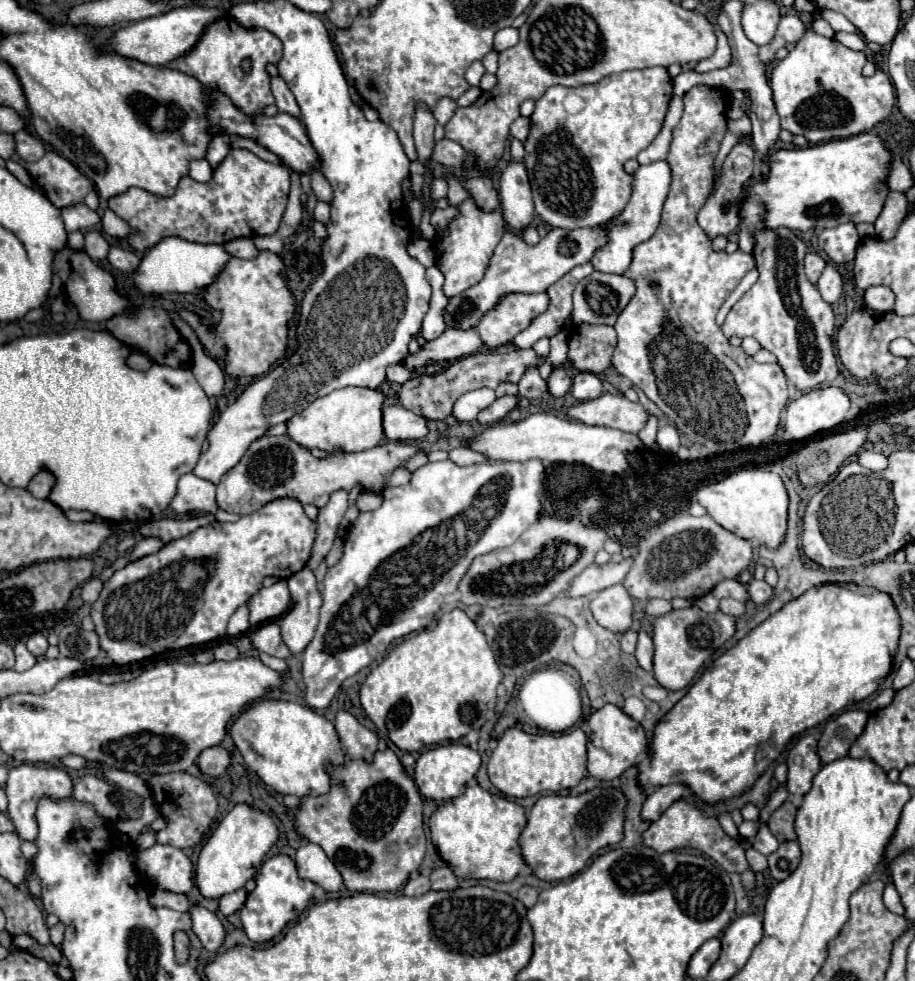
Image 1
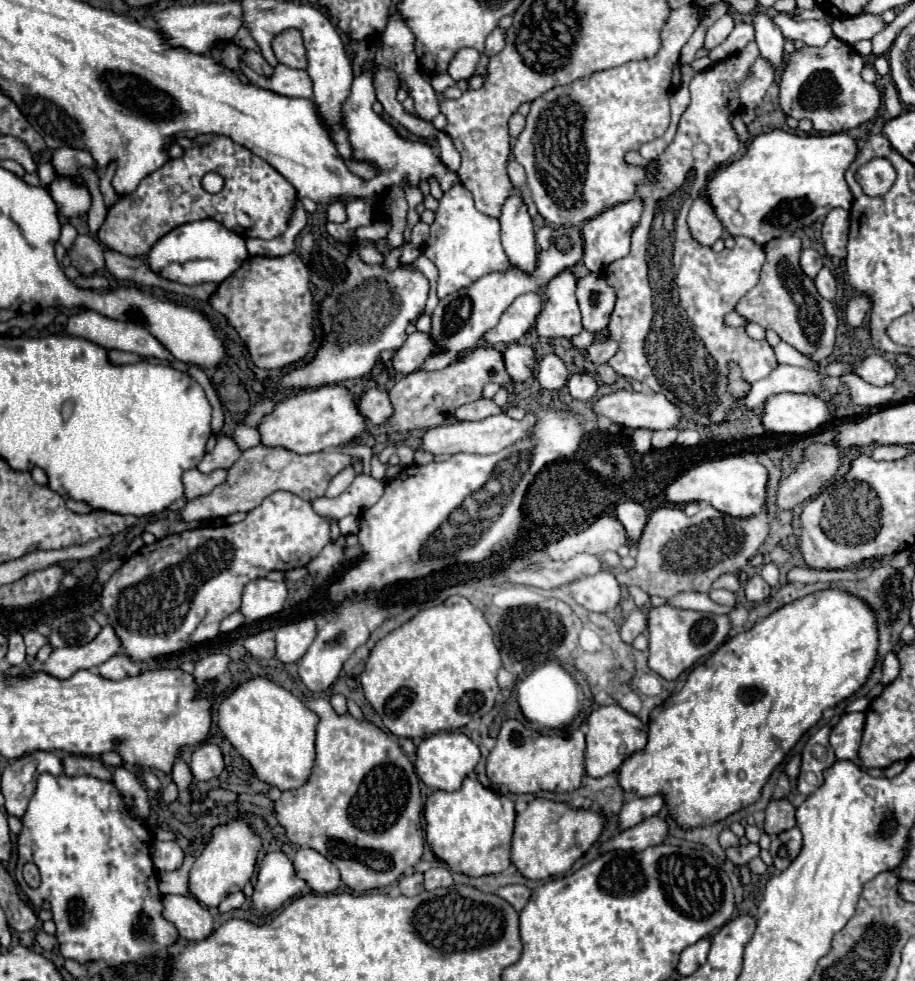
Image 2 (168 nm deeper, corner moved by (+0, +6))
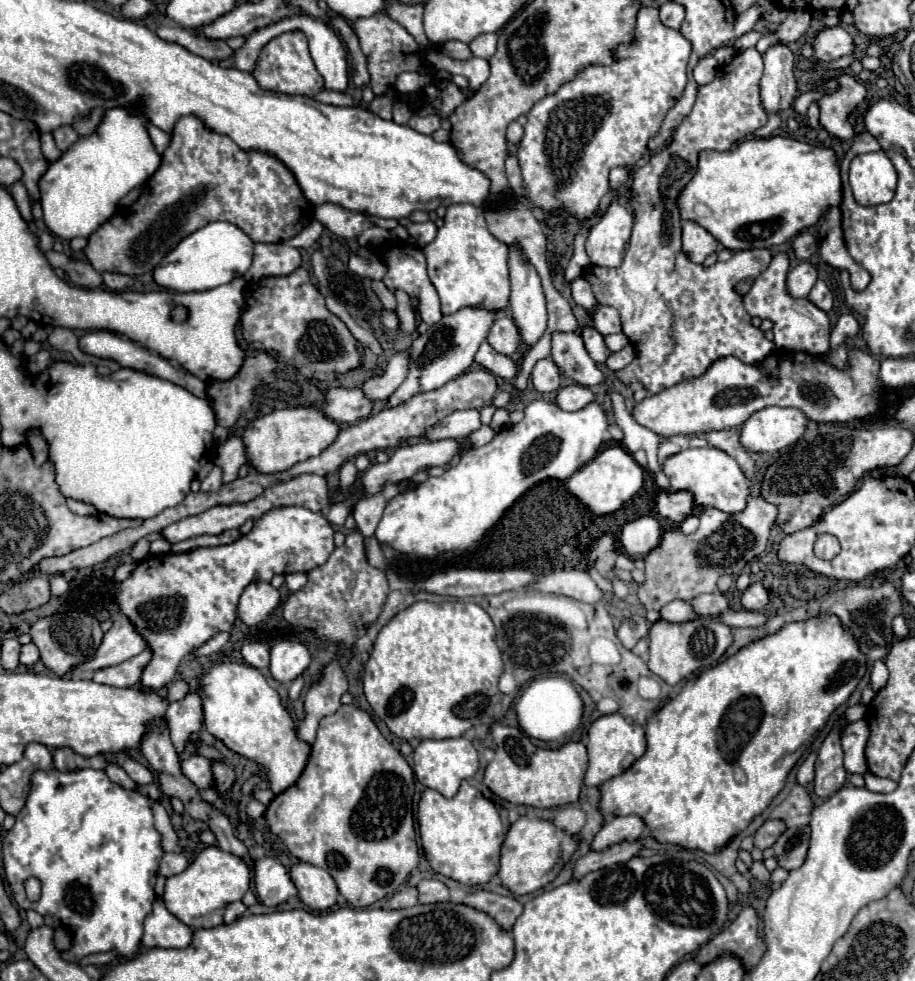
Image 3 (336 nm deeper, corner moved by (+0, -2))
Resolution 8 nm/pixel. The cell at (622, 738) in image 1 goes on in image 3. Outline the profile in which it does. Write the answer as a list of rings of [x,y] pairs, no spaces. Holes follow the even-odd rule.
[[[618,712],[600,716],[588,728],[588,746],[586,748],[588,748],[588,770],[584,776],[584,784],[586,786],[600,786],[602,782],[628,770],[646,752],[644,728],[634,722],[628,722]]]

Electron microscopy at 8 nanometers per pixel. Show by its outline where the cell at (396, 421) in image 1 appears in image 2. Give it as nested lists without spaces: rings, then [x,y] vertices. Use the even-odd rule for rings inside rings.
[[[366,388],[356,398],[356,404],[360,414],[372,424],[382,424],[392,416],[392,404],[388,400],[388,394],[378,388]]]

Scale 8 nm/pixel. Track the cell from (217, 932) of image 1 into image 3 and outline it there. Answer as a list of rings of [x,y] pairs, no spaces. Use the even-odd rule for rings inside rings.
[[[162,900],[154,902],[152,914],[144,920],[142,946],[146,948],[186,948],[192,944],[194,928],[178,920]]]

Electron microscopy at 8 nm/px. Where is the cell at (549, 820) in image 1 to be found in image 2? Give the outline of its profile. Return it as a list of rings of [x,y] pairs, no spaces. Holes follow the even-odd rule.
[[[536,798],[528,808],[516,814],[510,860],[516,870],[530,880],[546,880],[560,876],[572,868],[572,864],[600,838],[604,816],[590,810],[572,810],[566,804]]]

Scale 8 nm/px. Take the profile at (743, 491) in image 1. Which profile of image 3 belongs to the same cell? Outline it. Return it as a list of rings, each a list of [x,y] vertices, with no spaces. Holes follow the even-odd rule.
[[[688,448],[664,462],[664,474],[670,480],[674,492],[686,490],[694,496],[696,506],[712,506],[726,514],[738,514],[746,508],[750,498],[750,484],[734,458],[716,448]]]

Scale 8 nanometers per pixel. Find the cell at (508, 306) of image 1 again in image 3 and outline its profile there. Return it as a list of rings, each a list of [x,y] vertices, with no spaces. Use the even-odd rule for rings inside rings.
[[[500,316],[488,334],[488,344],[506,356],[512,356],[520,346],[520,332],[510,316]]]

